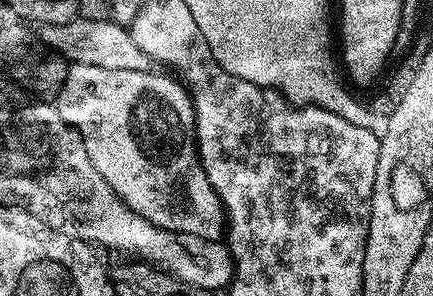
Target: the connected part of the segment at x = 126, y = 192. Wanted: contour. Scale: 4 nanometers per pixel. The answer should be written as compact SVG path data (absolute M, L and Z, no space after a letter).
M70 64L56 107L60 118L80 134L84 150L88 150L88 158L92 158L92 166L96 166L104 182L140 218L169 232L196 234L205 240L223 239L226 213L198 157L190 93L173 75L162 70L104 70L101 66Z

